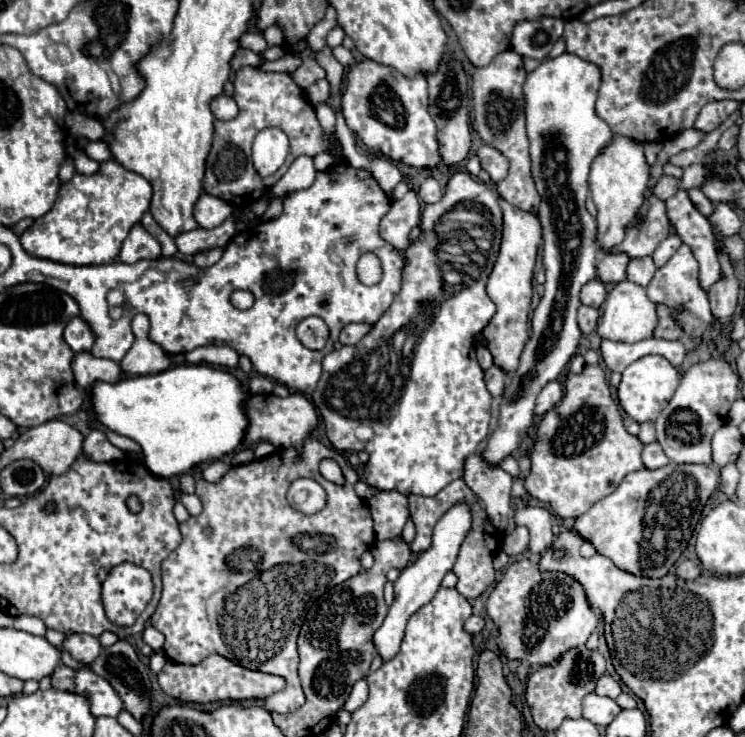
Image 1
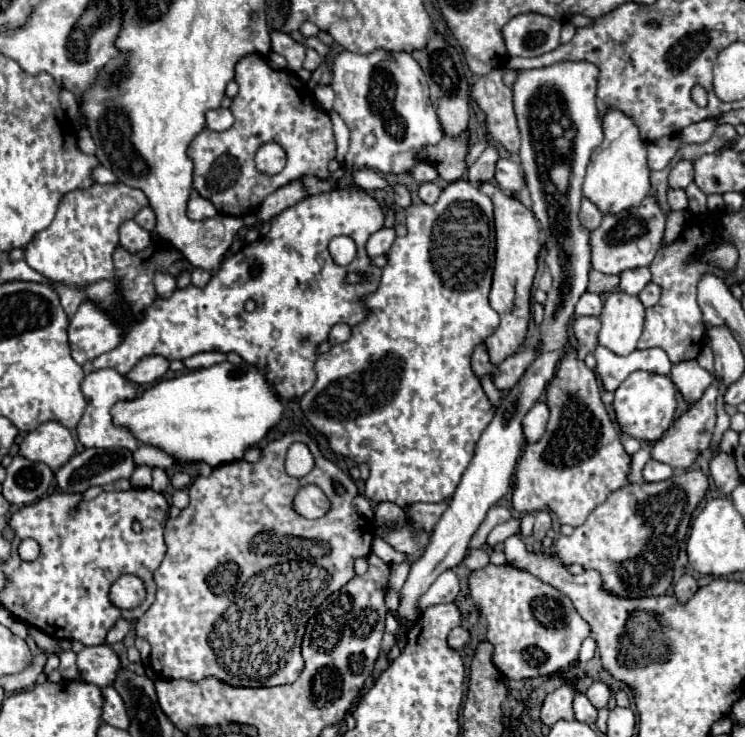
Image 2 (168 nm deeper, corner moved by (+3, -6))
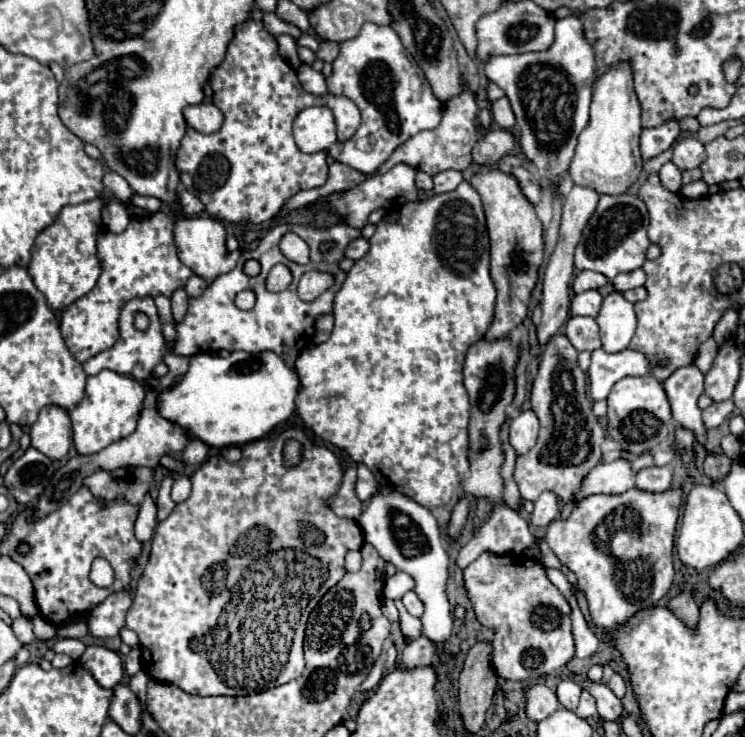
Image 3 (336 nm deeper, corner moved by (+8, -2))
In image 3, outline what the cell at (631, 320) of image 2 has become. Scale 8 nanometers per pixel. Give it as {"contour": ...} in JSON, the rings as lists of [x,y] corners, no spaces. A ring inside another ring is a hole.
{"contour":[[[620,291],[604,297],[600,313],[596,317],[602,335],[602,349],[606,353],[624,351],[636,331],[634,305],[624,299]]]}

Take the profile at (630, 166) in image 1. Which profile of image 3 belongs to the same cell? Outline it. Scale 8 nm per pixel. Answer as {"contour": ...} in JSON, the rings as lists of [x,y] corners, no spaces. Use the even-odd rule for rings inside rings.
{"contour":[[[626,63],[606,71],[592,91],[590,123],[580,133],[576,155],[570,163],[570,177],[574,185],[590,187],[598,195],[622,195],[638,179],[642,171],[640,157],[640,103],[632,89],[632,73]]]}

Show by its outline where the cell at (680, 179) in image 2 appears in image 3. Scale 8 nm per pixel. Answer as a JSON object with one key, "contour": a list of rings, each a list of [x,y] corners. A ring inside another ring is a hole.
{"contour":[[[694,137],[680,139],[680,141],[676,143],[676,147],[674,147],[672,163],[674,163],[680,171],[696,169],[704,159],[706,159],[704,145],[702,145],[698,139],[694,139]]]}

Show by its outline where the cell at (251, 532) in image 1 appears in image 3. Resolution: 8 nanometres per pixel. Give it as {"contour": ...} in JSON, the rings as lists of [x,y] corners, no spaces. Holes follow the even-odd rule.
{"contour":[[[286,429],[274,439],[258,439],[242,445],[242,459],[236,463],[226,461],[222,455],[208,457],[192,475],[192,493],[186,501],[178,503],[174,511],[158,523],[152,537],[152,551],[144,567],[142,577],[136,583],[136,593],[132,607],[126,613],[126,627],[132,629],[140,639],[142,649],[142,669],[152,675],[156,681],[174,683],[186,693],[192,695],[252,695],[264,689],[278,687],[292,679],[298,679],[304,671],[304,629],[310,611],[318,605],[322,595],[334,587],[346,573],[344,557],[350,549],[360,549],[364,545],[362,529],[356,521],[334,515],[326,505],[326,497],[338,493],[342,483],[342,467],[332,451],[326,447],[316,447],[304,431]],[[286,439],[298,439],[304,445],[304,459],[298,467],[284,467],[282,463],[282,445]]]}

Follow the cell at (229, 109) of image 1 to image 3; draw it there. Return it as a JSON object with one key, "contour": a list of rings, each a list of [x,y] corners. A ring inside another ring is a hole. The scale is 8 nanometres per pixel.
{"contour":[[[200,103],[200,105],[186,107],[184,119],[188,127],[200,133],[216,133],[224,123],[224,115],[214,103]]]}

